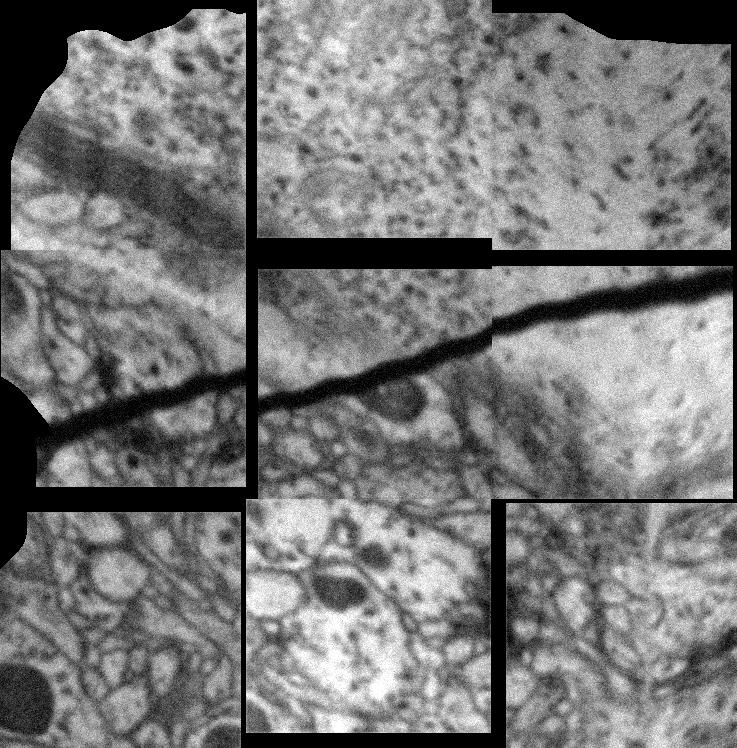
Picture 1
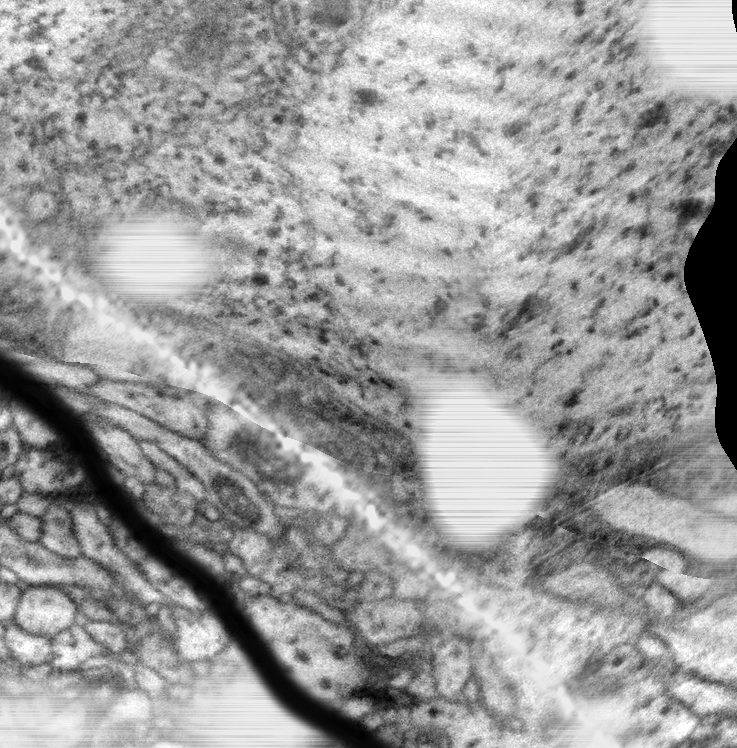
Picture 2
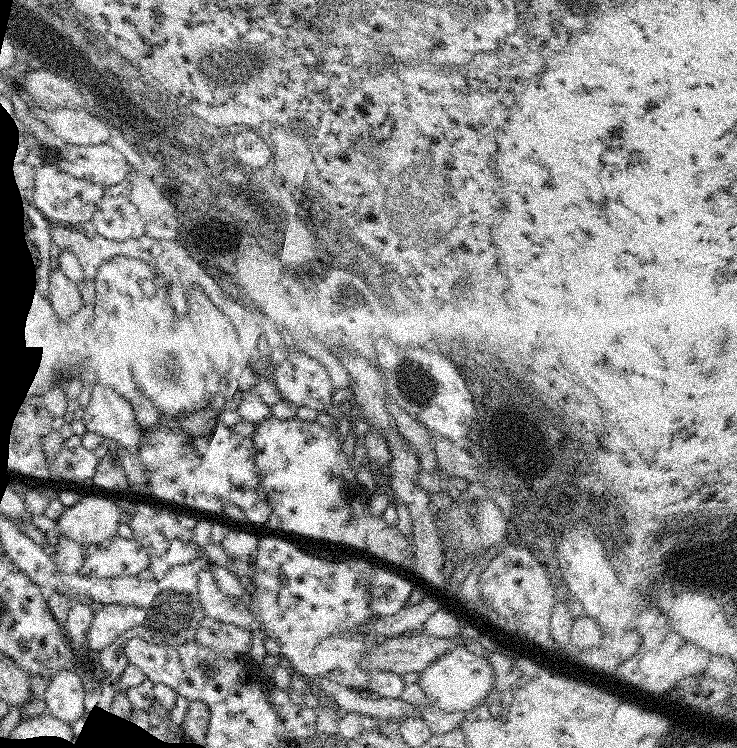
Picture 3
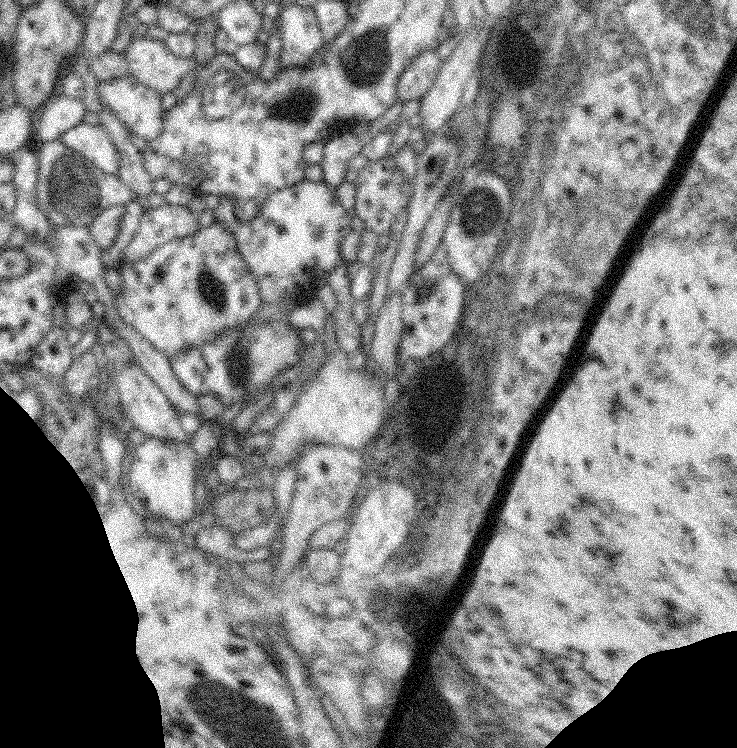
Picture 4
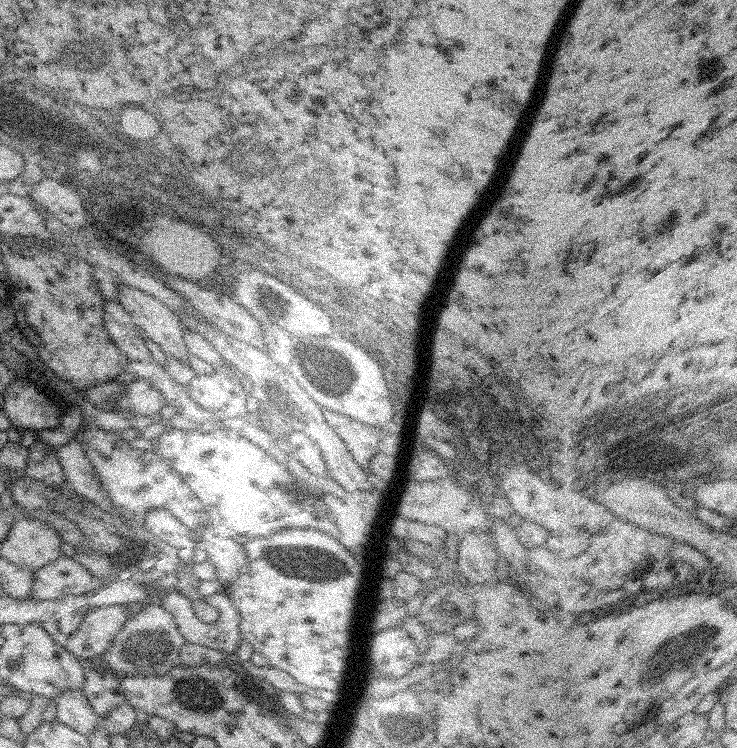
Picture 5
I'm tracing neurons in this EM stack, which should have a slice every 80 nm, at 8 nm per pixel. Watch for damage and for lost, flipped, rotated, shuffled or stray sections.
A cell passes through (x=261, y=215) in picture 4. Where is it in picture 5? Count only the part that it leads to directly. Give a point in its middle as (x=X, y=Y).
(x=255, y=502)

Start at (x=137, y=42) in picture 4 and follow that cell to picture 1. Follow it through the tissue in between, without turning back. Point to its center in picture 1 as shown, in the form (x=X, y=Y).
(x=119, y=575)

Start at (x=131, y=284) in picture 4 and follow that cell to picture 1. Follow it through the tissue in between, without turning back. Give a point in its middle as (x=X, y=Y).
(x=348, y=639)

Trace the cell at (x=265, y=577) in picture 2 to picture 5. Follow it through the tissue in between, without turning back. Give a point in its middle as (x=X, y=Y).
(x=303, y=449)

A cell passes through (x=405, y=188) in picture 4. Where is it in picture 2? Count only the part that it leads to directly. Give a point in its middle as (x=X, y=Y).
(x=176, y=507)

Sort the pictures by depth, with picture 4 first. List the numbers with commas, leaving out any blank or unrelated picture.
4, 3, 5, 2, 1

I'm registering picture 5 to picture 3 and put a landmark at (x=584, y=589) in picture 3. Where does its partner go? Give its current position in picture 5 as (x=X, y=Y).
(x=523, y=499)

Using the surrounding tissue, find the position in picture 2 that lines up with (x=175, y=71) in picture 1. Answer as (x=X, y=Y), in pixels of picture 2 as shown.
(x=9, y=83)

